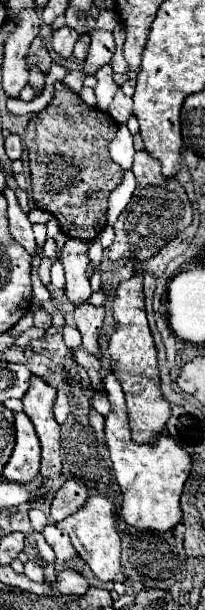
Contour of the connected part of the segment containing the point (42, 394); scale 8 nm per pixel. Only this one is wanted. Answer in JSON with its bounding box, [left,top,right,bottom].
[23,375,61,479]

